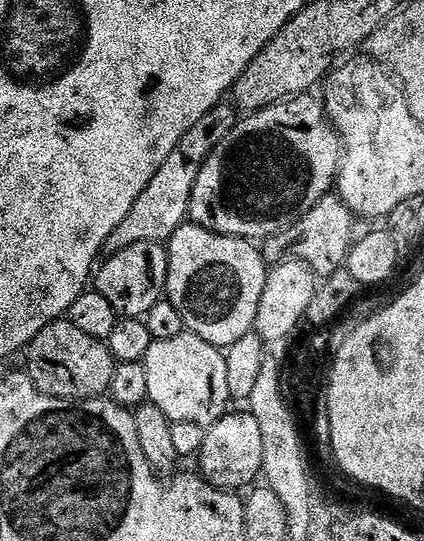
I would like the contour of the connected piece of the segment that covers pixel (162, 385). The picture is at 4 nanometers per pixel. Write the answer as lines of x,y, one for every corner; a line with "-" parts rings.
187,331
174,339
153,341
143,360
147,400
162,407
172,422
198,423
207,427
221,421
230,409
226,363
225,354
217,346

